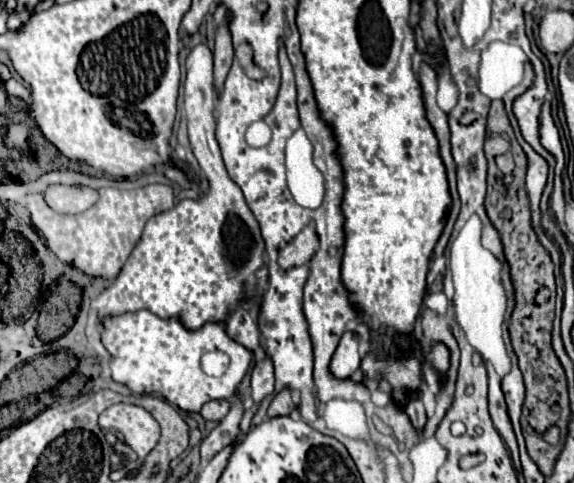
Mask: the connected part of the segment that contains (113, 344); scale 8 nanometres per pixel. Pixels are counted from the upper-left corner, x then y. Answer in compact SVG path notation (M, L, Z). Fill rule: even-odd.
M139 310L125 312L123 316L105 316L101 326L101 342L111 356L111 378L129 386L137 384L139 394L161 394L169 404L185 412L199 412L211 400L231 398L253 360L245 346L227 336L223 322L207 322L199 330L189 330L179 318L159 318L153 312ZM209 350L221 350L231 358L221 378L205 376L199 368L199 358Z

